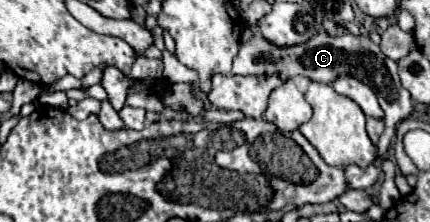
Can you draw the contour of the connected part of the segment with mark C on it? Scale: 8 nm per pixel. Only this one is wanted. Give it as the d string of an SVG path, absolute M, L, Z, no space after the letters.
M318 32L314 38L310 38L304 44L294 44L294 46L276 46L268 42L264 36L254 34L248 42L240 44L240 50L234 58L232 74L240 76L274 76L278 74L280 78L288 80L294 76L304 76L312 82L324 82L330 84L340 76L354 76L356 80L364 82L370 86L384 110L384 122L386 130L378 142L378 158L390 148L392 138L396 134L398 122L408 118L412 114L412 98L410 92L402 88L398 82L398 64L390 58L386 58L380 48L368 40L368 36L352 36L352 34L342 34L342 36L330 36L328 32Z

